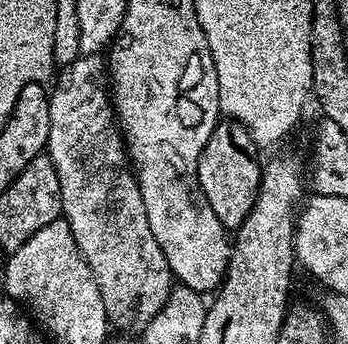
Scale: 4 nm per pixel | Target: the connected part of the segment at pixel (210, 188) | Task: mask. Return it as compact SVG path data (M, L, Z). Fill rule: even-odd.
M232 120L218 121L211 132L203 152L199 156L197 179L201 185L207 204L211 204L211 212L219 216L226 231L236 231L238 226L247 220L251 208L257 199L257 190L261 186L262 167L245 150L254 149L249 131Z

